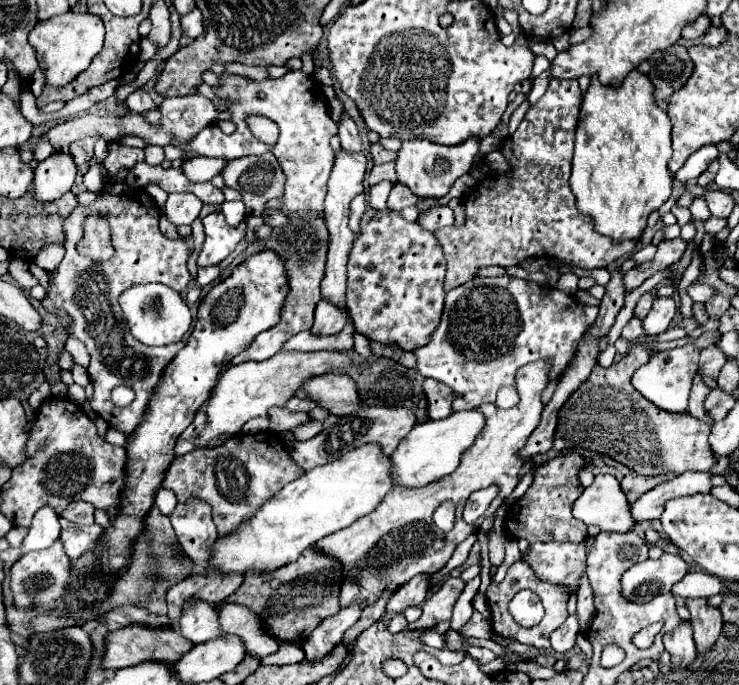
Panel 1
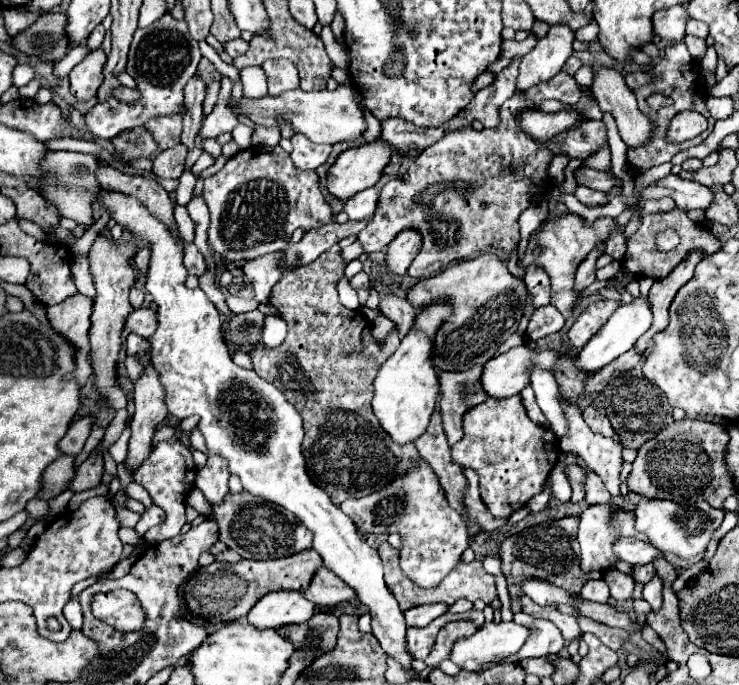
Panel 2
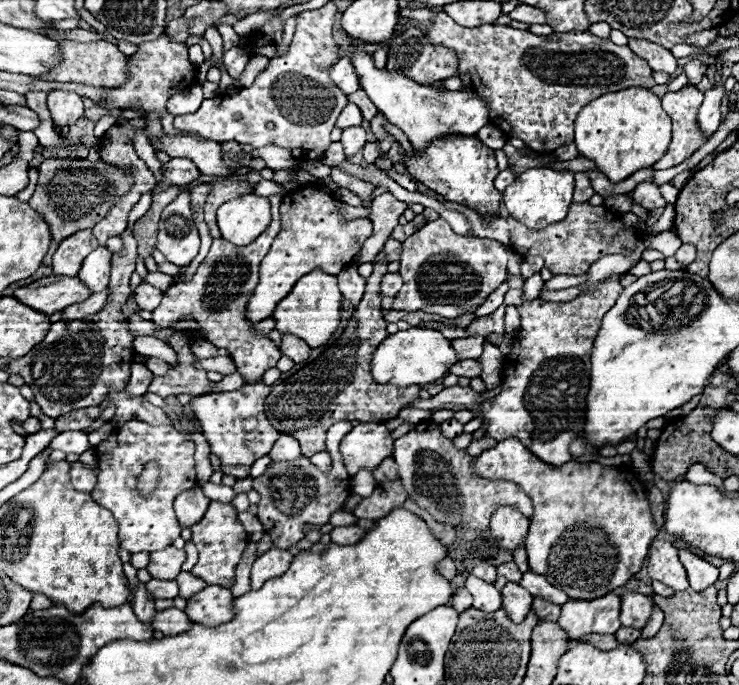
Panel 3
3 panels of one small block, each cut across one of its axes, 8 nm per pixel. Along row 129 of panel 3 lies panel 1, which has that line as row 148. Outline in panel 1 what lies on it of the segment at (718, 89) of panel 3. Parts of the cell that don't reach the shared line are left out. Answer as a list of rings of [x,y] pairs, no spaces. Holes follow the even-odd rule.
[[[708,144],[708,146],[700,148],[696,154],[692,154],[692,156],[686,160],[686,164],[674,174],[674,178],[680,180],[680,182],[694,180],[694,178],[698,178],[698,176],[710,166],[710,162],[712,162],[714,158],[718,158],[718,148],[716,148],[716,144]]]

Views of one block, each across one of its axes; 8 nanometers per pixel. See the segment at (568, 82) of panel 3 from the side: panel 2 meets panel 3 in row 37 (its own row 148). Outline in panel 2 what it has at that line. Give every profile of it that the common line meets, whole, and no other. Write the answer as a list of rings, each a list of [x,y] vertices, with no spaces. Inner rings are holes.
[[[564,72],[556,74],[552,80],[540,82],[526,90],[526,100],[522,100],[518,94],[504,102],[504,108],[500,108],[500,126],[494,130],[474,130],[470,124],[462,126],[454,132],[446,132],[436,144],[426,148],[408,168],[408,172],[400,178],[392,178],[380,192],[380,210],[376,212],[374,220],[358,234],[358,242],[364,248],[364,252],[376,252],[384,246],[388,246],[396,234],[404,228],[416,228],[422,234],[424,250],[416,256],[416,260],[410,266],[412,278],[428,278],[440,270],[444,270],[454,260],[466,260],[476,252],[484,252],[488,246],[500,246],[506,252],[512,252],[514,246],[520,240],[520,228],[518,228],[518,216],[522,210],[530,206],[530,200],[547,190],[548,164],[554,154],[568,154],[570,158],[586,158],[594,150],[598,150],[602,144],[606,144],[606,126],[600,120],[588,120],[584,128],[576,128],[576,132],[562,132],[550,140],[550,148],[538,146],[532,142],[526,134],[522,134],[516,124],[514,116],[526,108],[534,108],[544,98],[554,98],[564,102],[566,106],[574,106],[580,98],[580,86],[576,80]]]

